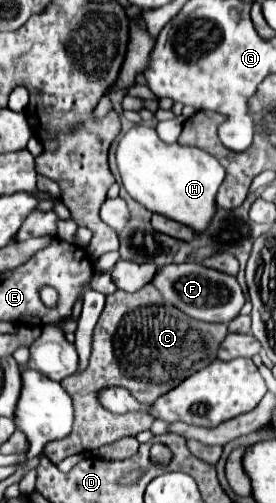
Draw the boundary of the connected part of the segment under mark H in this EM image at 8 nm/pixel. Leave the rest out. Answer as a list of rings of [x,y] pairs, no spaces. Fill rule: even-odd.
[[[135,124],[117,144],[117,168],[125,190],[133,200],[163,214],[171,220],[203,232],[215,212],[215,194],[225,178],[223,166],[205,150],[195,146],[181,146],[179,142],[167,144],[157,136],[155,128]]]

